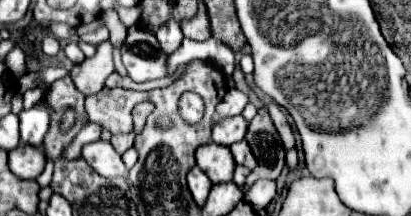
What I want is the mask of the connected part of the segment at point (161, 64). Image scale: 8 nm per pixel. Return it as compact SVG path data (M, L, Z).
M133 25L129 29L121 57L129 77L137 83L167 77L169 55L159 47L155 35L141 25Z

